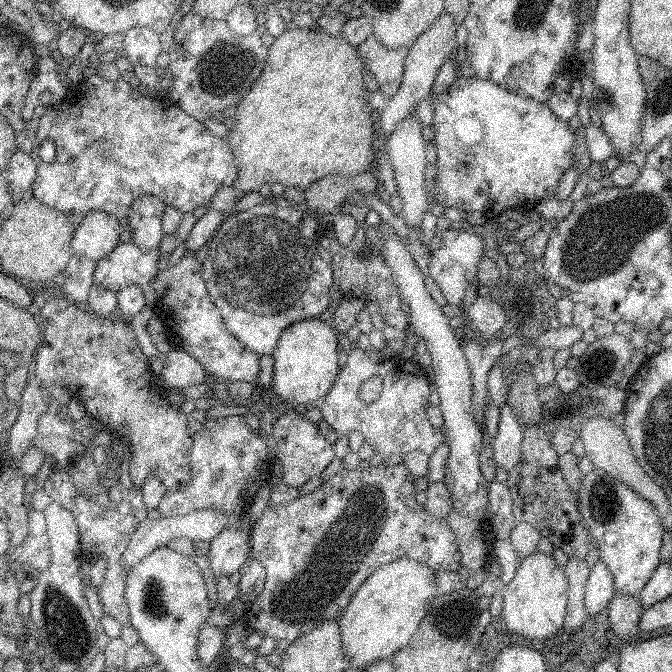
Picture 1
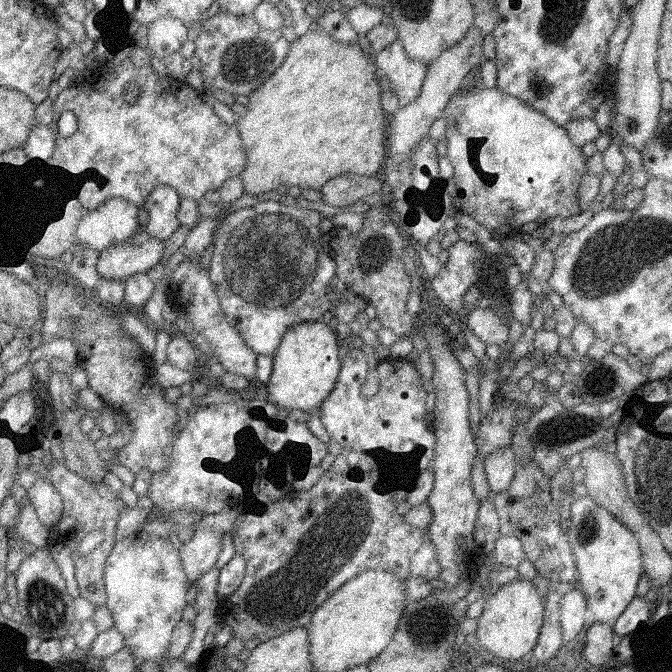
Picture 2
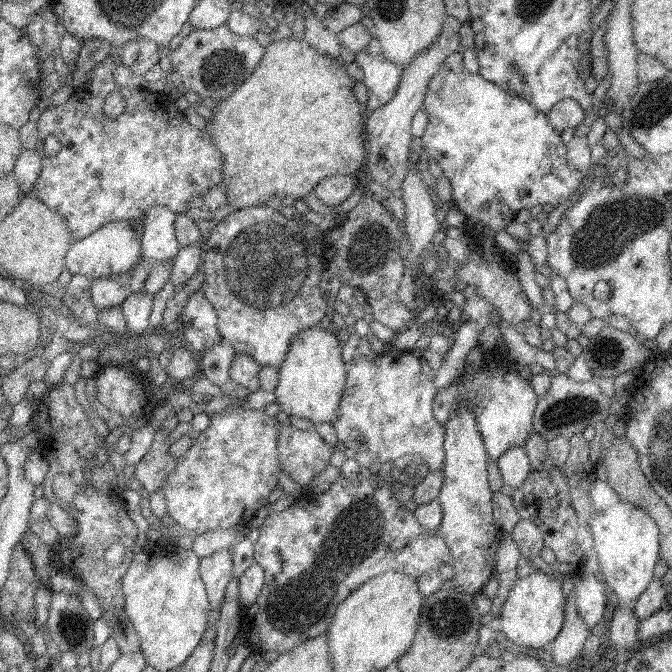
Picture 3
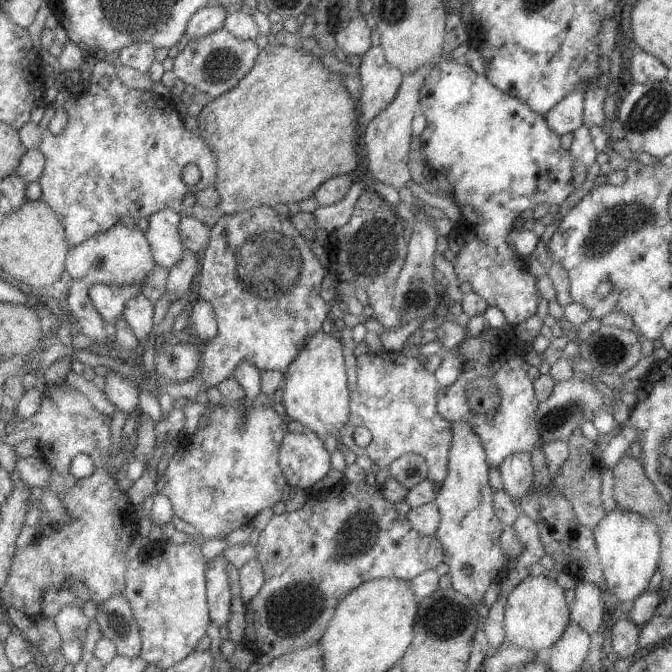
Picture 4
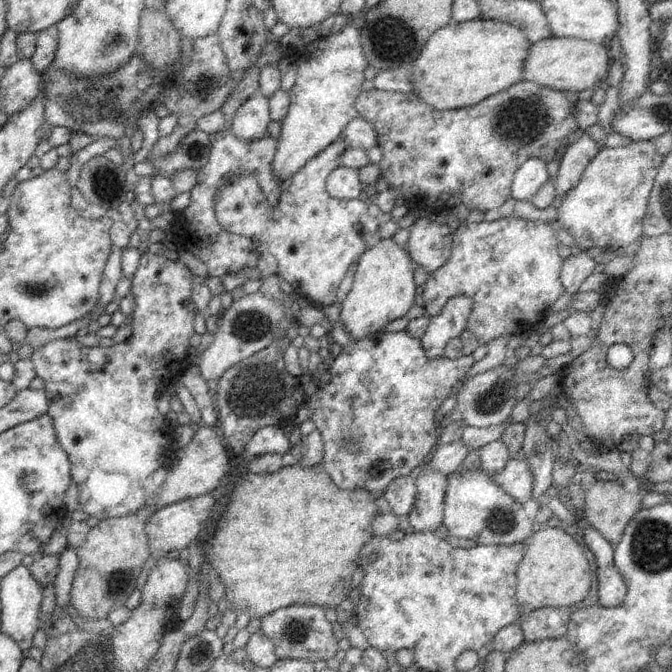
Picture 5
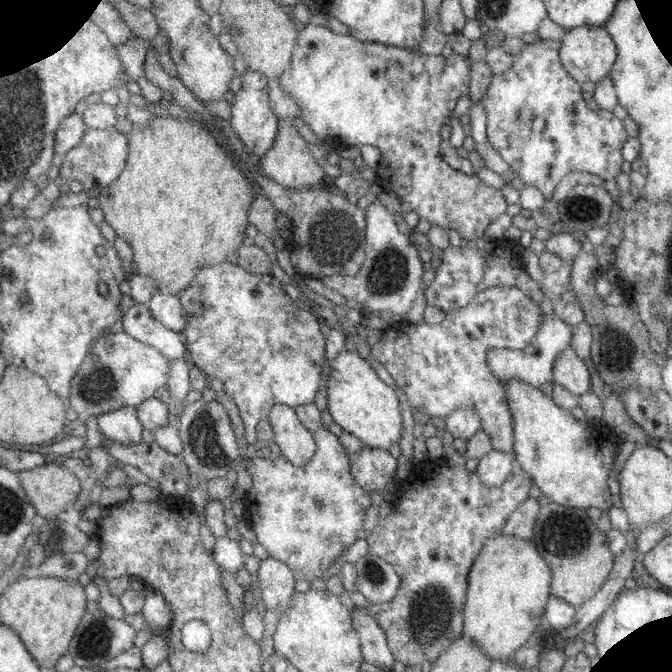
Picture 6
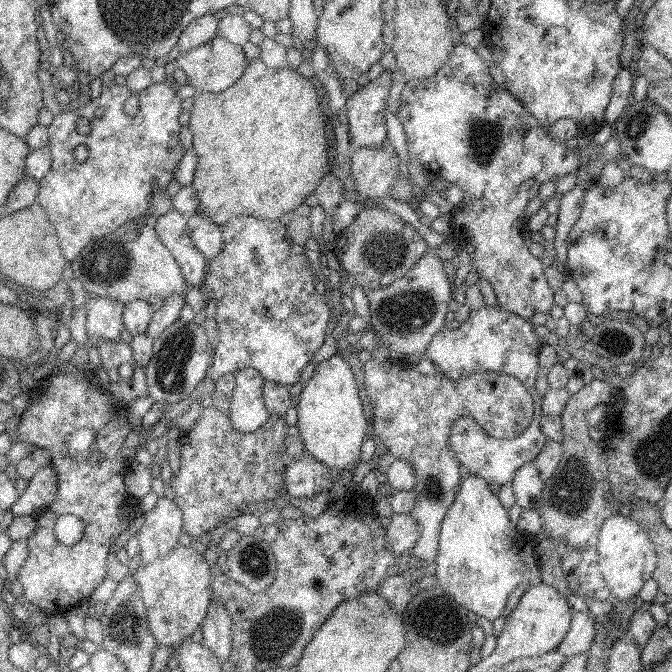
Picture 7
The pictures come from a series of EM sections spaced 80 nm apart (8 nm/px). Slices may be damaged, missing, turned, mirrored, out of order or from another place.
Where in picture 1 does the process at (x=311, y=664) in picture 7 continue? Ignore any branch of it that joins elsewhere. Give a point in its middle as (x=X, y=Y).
(x=385, y=614)

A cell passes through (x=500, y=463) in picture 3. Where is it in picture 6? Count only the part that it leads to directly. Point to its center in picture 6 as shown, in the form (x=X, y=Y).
(x=569, y=371)

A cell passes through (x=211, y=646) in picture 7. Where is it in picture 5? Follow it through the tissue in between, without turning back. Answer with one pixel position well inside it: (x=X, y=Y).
(x=573, y=162)

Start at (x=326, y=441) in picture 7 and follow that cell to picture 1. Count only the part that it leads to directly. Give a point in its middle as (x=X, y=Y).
(x=306, y=366)

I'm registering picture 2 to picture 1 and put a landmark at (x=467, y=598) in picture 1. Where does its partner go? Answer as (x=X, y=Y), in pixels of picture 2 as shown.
(x=445, y=608)

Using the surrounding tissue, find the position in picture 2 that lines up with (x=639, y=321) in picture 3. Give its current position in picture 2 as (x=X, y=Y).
(x=639, y=346)

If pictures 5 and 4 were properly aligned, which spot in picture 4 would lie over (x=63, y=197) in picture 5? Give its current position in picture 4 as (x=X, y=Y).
(x=642, y=315)

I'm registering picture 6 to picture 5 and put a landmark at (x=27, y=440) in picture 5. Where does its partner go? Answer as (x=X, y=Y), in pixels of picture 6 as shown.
(x=400, y=17)

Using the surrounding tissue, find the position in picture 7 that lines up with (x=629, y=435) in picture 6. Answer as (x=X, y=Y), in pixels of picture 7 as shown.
(x=544, y=565)

